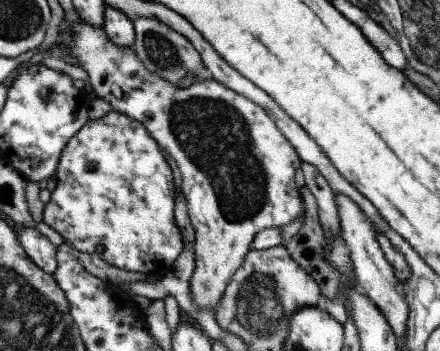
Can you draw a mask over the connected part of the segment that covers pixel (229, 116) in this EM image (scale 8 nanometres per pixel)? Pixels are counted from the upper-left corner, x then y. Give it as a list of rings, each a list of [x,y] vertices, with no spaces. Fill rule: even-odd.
[[[81,18],[78,23],[67,26],[63,38],[62,48],[66,48],[66,52],[58,48],[56,41],[50,54],[33,51],[22,59],[19,67],[39,63],[46,55],[52,55],[52,58],[65,55],[74,57],[78,68],[86,72],[97,97],[108,102],[112,111],[137,120],[146,128],[159,148],[171,155],[180,172],[181,191],[187,204],[186,214],[191,220],[190,224],[193,226],[195,236],[194,268],[188,279],[189,293],[198,308],[212,313],[224,292],[226,283],[249,251],[256,232],[265,228],[284,226],[304,212],[301,194],[294,183],[294,170],[301,168],[300,158],[262,108],[250,102],[245,96],[226,88],[225,85],[208,79],[178,88],[177,84],[168,83],[144,69],[132,47],[112,44],[102,26],[94,28]]]

